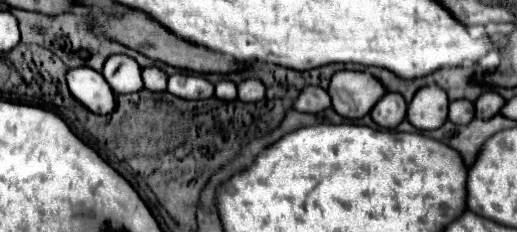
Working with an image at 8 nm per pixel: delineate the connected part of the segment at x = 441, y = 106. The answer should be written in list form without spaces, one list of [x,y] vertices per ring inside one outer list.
[[[438,86],[420,88],[410,106],[408,106],[408,120],[418,130],[436,130],[448,118],[448,96]]]

